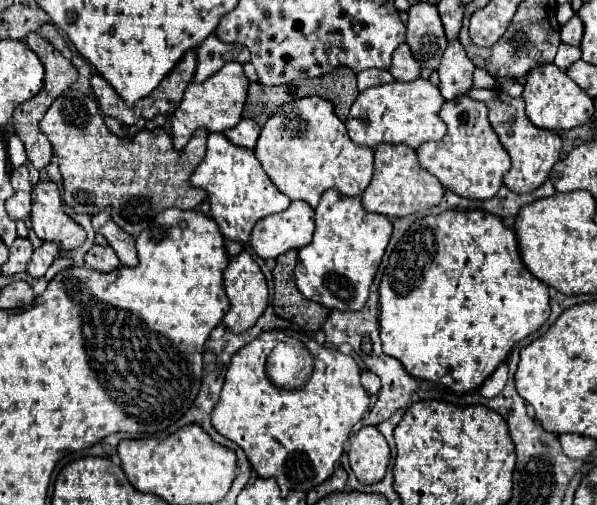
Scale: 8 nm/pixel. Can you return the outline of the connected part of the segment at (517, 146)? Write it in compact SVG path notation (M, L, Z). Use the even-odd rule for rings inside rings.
M472 88L468 94L488 104L488 108L490 108L490 116L488 116L490 124L494 126L500 142L504 144L506 152L512 158L512 168L504 174L504 184L516 194L532 192L538 186L542 186L544 180L548 178L554 162L560 158L562 138L552 130L542 130L542 128L534 126L524 116L524 100L522 98L512 98L512 96L504 94L504 92L500 92L498 88L492 88L492 90L476 90L476 88Z

